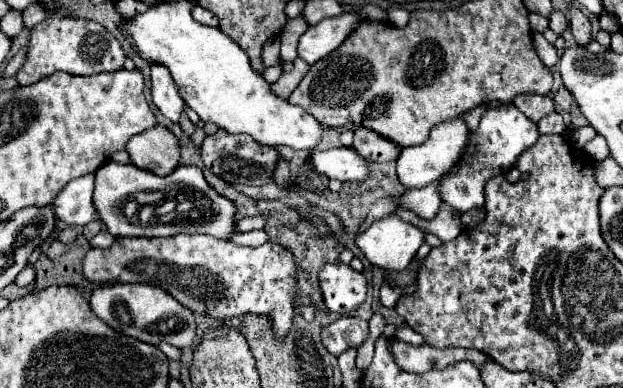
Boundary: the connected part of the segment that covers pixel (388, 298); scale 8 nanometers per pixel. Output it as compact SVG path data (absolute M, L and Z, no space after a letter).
M382 285L382 289L380 289L380 303L384 307L394 307L396 299L400 299L404 293L412 293L414 289L416 289L416 285L412 285L408 289L392 289L388 285Z

